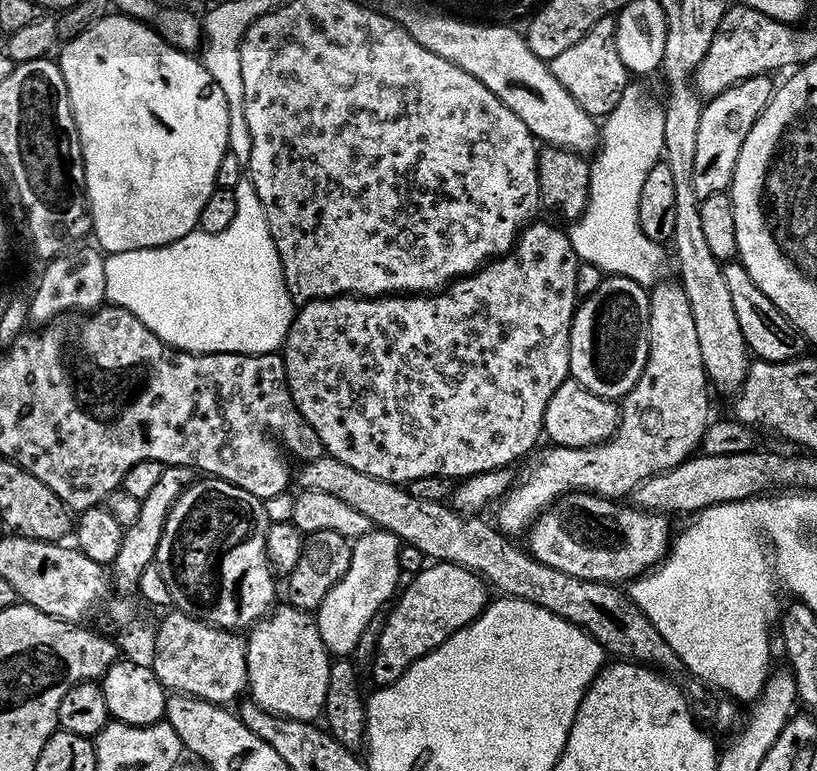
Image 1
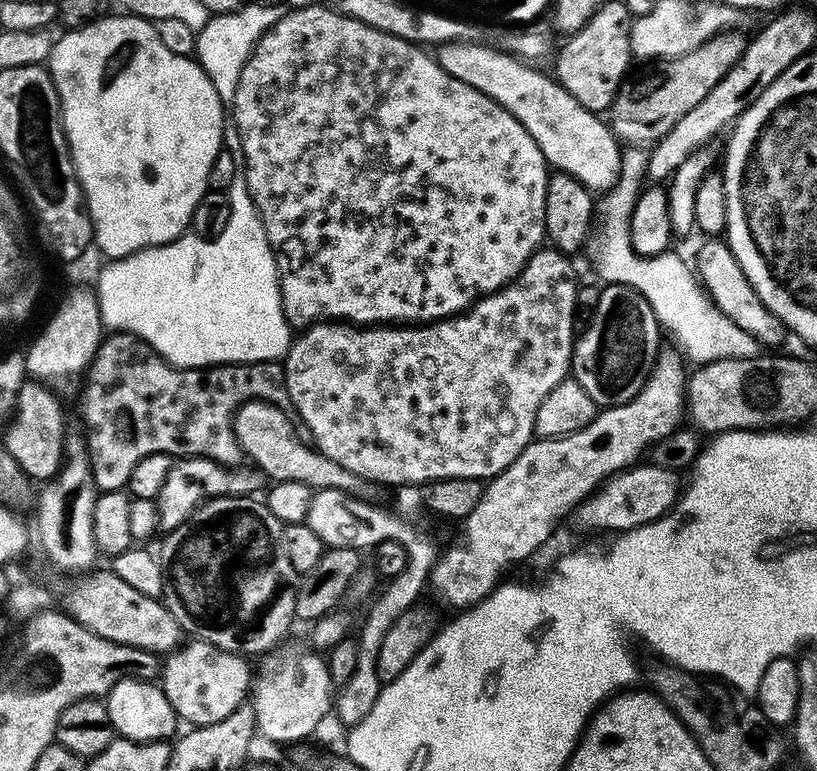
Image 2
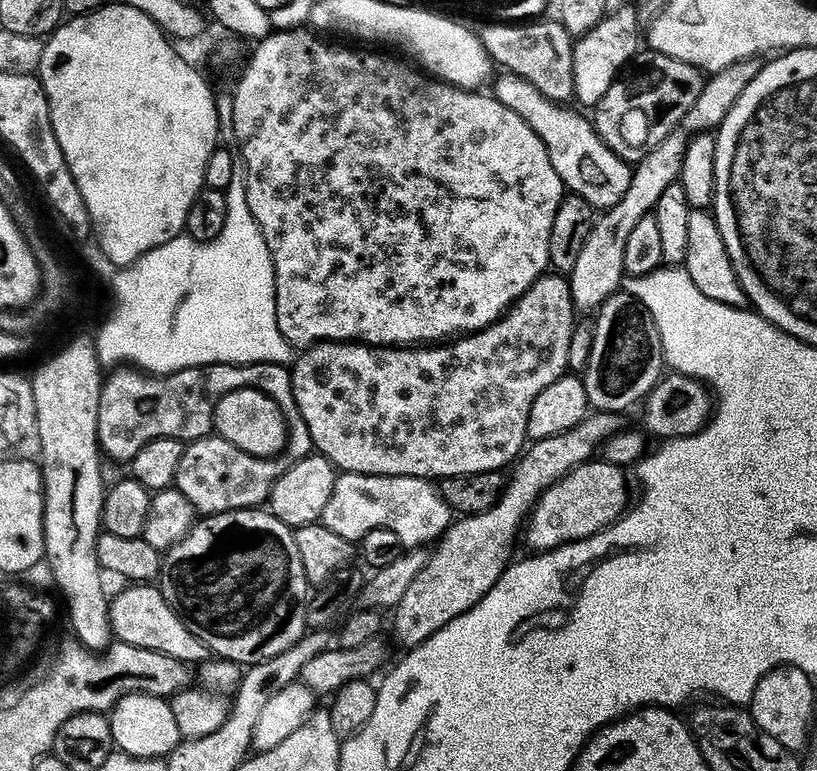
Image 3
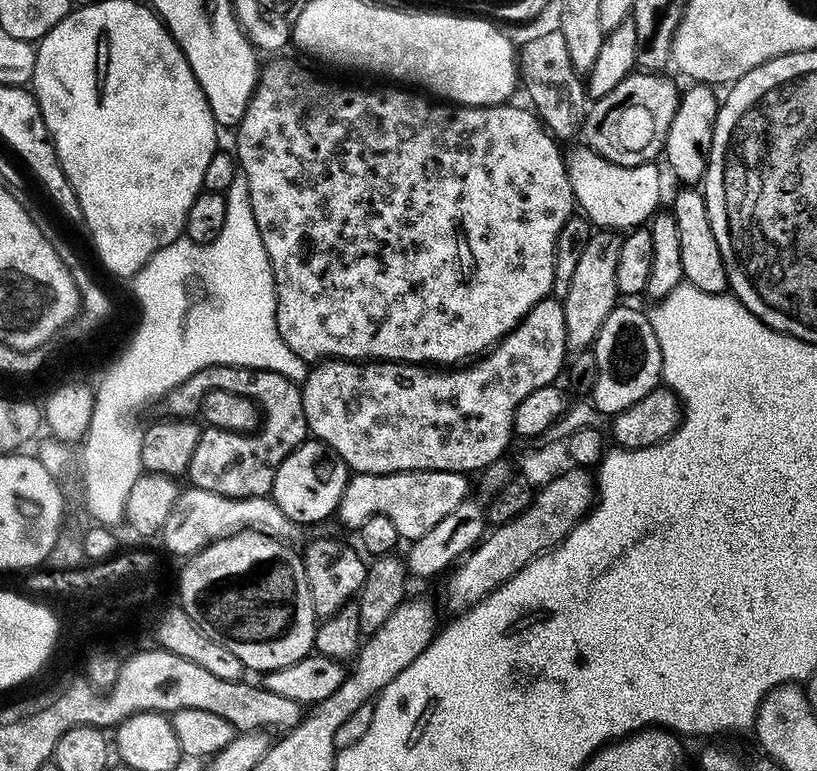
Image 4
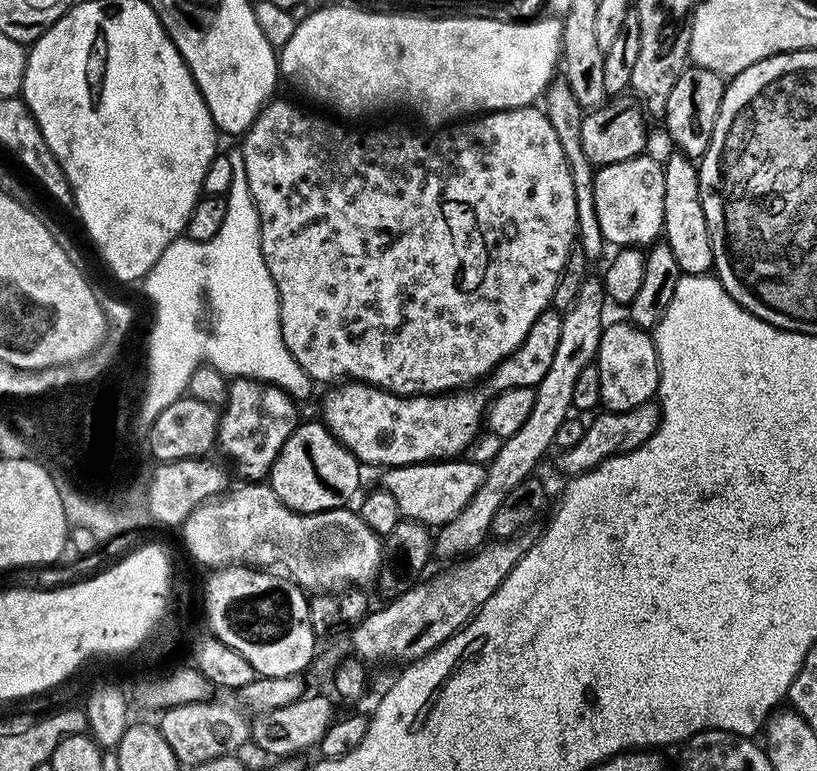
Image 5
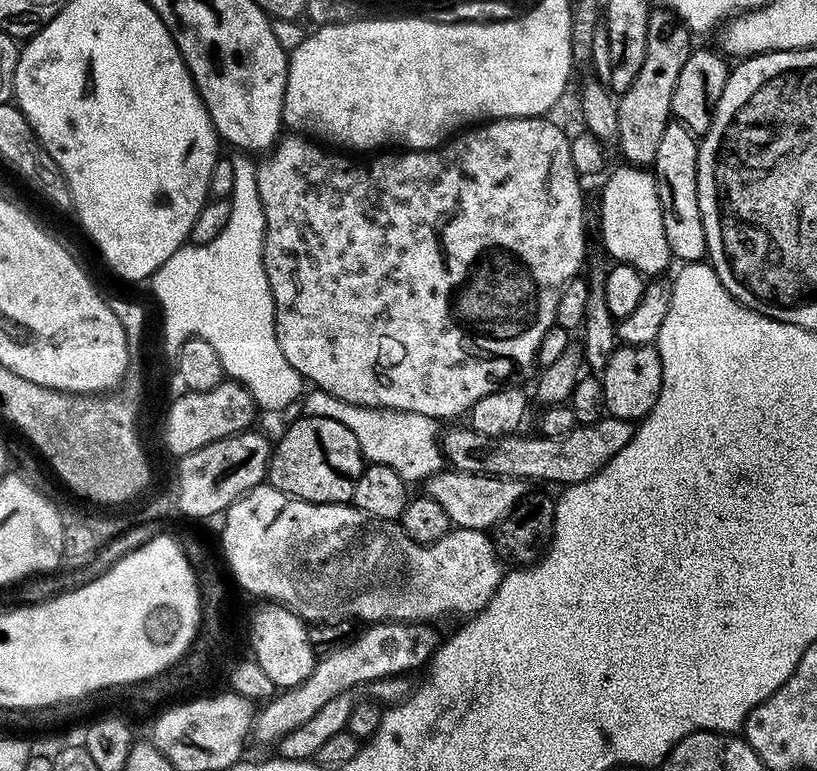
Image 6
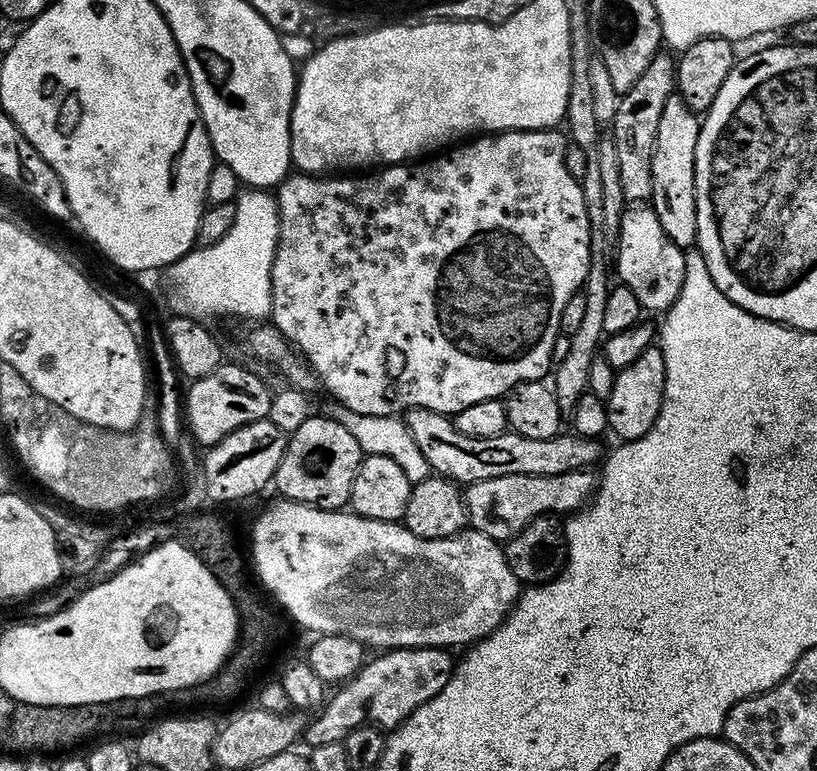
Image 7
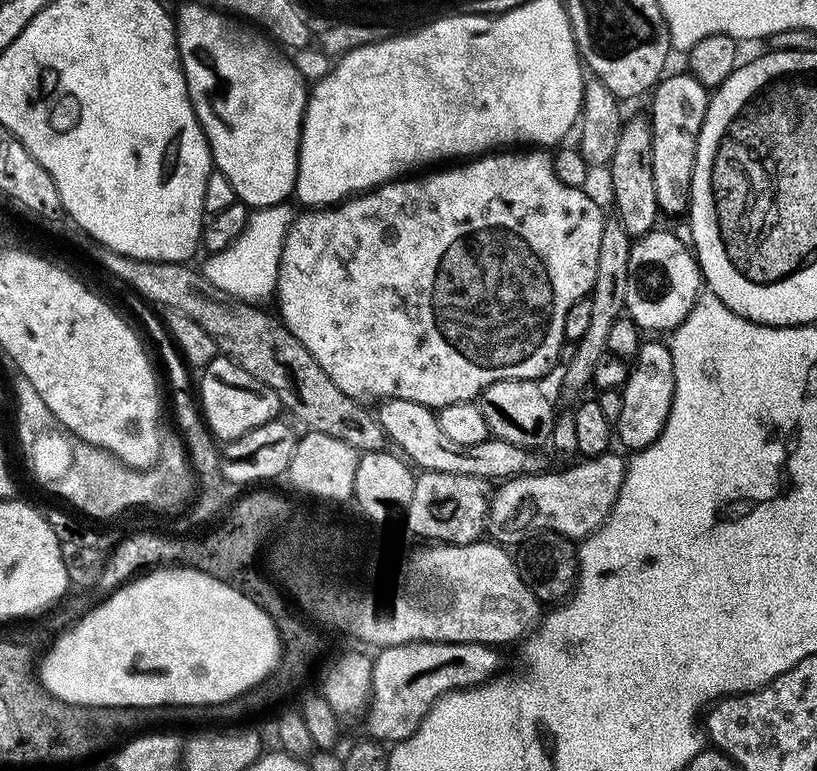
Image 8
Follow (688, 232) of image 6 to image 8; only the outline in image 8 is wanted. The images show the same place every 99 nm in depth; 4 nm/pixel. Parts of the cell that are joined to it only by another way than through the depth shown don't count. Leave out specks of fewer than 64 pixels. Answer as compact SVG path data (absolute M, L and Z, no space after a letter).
M681 70L671 76L665 75L660 83L652 89L650 101L652 100L652 112L650 119L652 122L652 153L650 162L654 166L654 195L658 198L658 206L661 213L666 217L687 213L689 203L692 199L692 179L694 178L694 162L696 161L696 151L698 150L698 138L702 130L702 122L706 118L710 90L698 78L694 78L692 73Z

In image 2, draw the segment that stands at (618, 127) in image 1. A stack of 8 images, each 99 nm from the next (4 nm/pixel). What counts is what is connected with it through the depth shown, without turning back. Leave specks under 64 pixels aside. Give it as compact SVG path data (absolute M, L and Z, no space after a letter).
M628 146L623 149L620 158L620 177L616 179L615 184L603 193L602 199L599 201L598 212L604 215L604 221L595 225L594 231L590 237L590 249L592 248L592 264L596 267L598 275L604 279L605 285L621 284L622 286L630 286L638 294L642 294L642 298L646 298L646 302L650 302L650 306L654 310L657 320L660 321L660 327L665 333L668 332L673 336L675 347L689 361L693 360L693 365L709 364L712 360L734 360L737 358L751 358L757 355L758 345L756 339L750 334L746 334L738 326L734 326L734 322L730 322L730 318L726 318L726 314L722 314L716 309L707 298L707 293L698 283L698 277L688 264L679 256L675 250L669 250L658 254L657 256L640 256L634 250L634 246L630 242L630 214L634 210L634 202L640 196L642 187L648 173L648 152L640 146Z

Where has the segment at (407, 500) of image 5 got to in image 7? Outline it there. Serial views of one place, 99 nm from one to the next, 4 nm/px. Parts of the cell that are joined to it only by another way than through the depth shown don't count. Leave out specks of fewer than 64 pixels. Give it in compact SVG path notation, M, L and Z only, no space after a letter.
M574 470L566 474L553 476L527 476L526 474L506 474L502 478L486 478L463 489L464 505L468 507L468 519L471 527L477 532L486 534L491 540L507 542L532 521L535 516L549 514L571 514L588 503L593 492L596 491L598 476L592 470Z

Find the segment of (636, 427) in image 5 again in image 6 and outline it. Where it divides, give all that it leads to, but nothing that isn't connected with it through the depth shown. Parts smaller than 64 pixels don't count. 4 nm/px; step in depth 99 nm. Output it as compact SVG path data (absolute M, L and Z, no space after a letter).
M607 414L593 424L581 424L571 433L562 437L548 437L543 434L536 436L503 436L490 438L478 434L471 426L452 428L439 438L444 459L457 472L481 472L484 476L503 476L514 480L540 480L544 484L562 485L577 484L590 479L602 466L623 450L630 442L634 431L631 420L623 420Z

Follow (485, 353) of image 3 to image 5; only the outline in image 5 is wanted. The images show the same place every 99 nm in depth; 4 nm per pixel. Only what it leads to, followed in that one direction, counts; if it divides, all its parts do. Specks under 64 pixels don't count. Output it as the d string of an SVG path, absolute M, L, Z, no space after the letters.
M559 311L543 312L538 322L530 326L530 334L526 334L522 346L518 346L514 354L507 356L494 371L489 372L483 382L463 390L434 396L399 396L393 392L387 392L385 388L376 388L373 384L337 383L325 391L329 392L325 394L324 402L322 401L322 422L332 431L334 438L338 438L338 442L345 444L364 466L384 464L385 469L401 468L407 464L427 464L433 460L450 460L459 457L467 453L481 435L486 424L488 405L499 392L505 392L511 388L535 388L542 382L554 354L557 353L563 320L563 315Z

